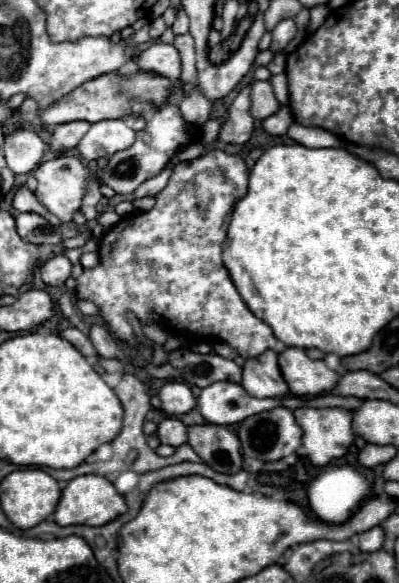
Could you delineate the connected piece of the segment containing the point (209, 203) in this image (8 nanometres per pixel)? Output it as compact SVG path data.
M201 172L185 186L165 186L155 196L157 204L149 212L133 212L133 216L127 214L105 232L99 242L99 266L85 270L77 278L77 296L101 306L101 316L109 322L111 330L131 346L135 334L125 318L127 312L135 312L141 324L159 322L173 330L215 336L227 342L243 358L253 358L269 348L275 348L275 334L263 320L255 318L241 300L221 260L221 244L227 238L231 212L245 194L247 186L233 186L231 180L215 172Z

